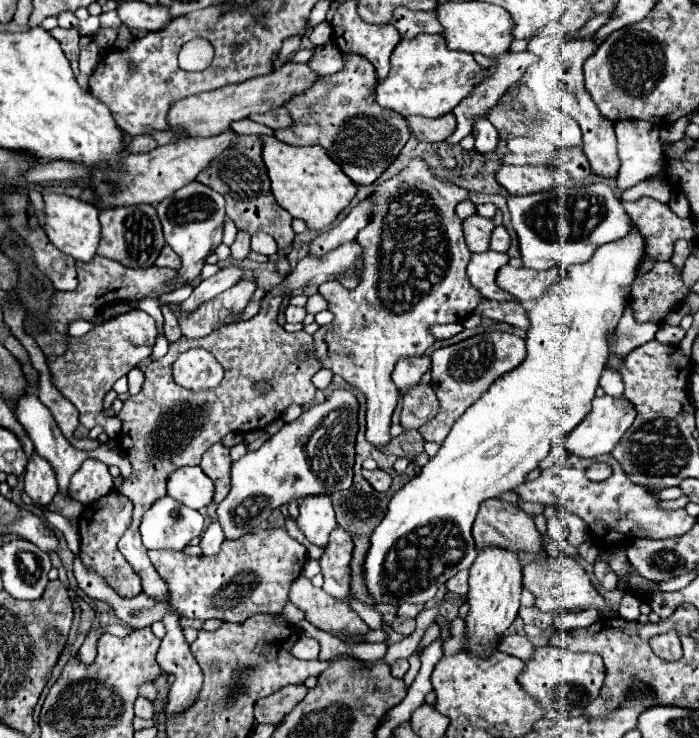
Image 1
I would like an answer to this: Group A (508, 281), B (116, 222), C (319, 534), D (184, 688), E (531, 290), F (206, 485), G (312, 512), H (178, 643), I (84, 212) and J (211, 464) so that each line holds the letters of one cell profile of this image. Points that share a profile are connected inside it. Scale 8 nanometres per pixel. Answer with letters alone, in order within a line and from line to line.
A E
B
C G
D H
F
I
J

